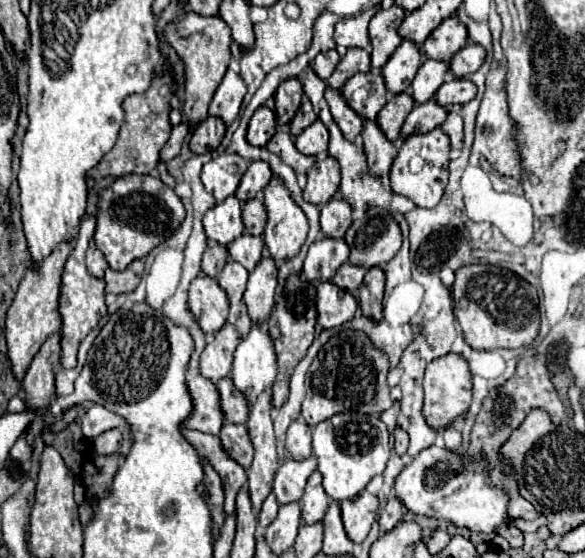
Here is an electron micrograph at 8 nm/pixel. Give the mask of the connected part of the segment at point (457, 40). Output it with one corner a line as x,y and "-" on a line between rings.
451,16
443,20
425,40
421,46
423,56
433,58
433,60
451,60
457,50
461,50
469,42
467,28
465,24
457,18

